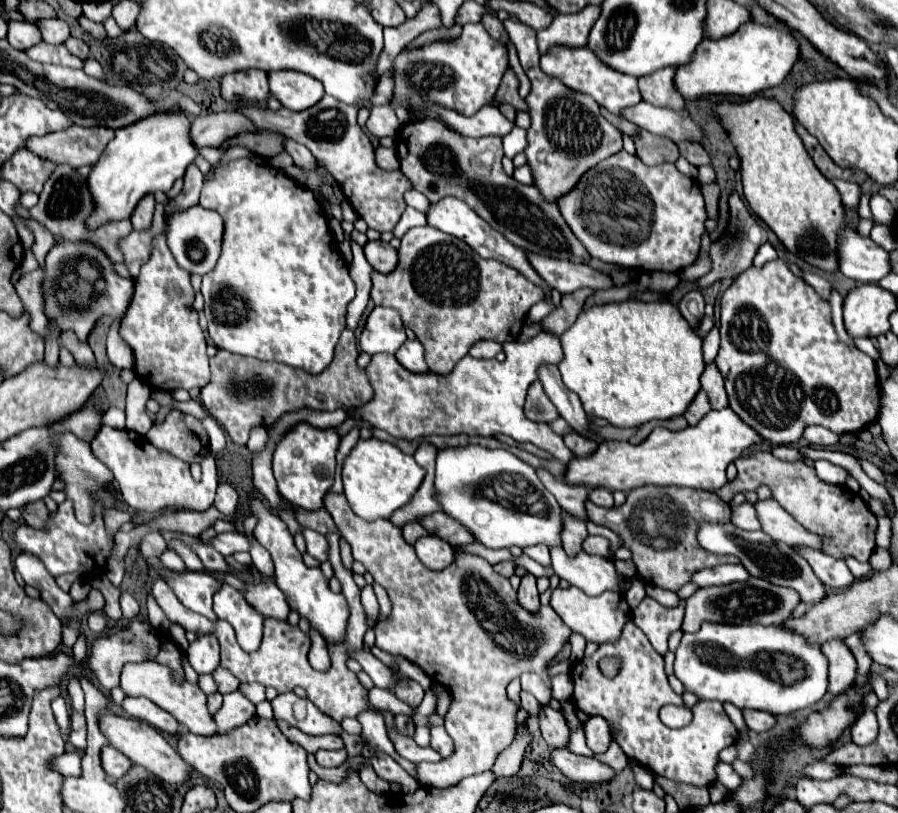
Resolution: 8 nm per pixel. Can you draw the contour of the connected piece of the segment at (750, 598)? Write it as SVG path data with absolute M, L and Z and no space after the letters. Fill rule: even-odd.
M749 577L743 583L705 587L705 589L699 589L695 595L691 595L685 605L685 619L681 629L685 633L693 633L693 631L699 631L701 623L705 621L733 623L733 625L749 625L749 623L781 625L787 619L791 619L791 613L799 603L801 603L801 595L791 587L779 587L765 579Z

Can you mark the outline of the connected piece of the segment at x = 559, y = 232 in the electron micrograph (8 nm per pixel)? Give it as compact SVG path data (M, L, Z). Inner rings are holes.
M415 119L399 127L395 143L401 171L411 179L417 191L427 195L431 203L437 203L449 195L465 201L491 227L501 231L511 243L517 243L529 253L553 259L567 259L573 263L587 263L591 259L589 251L573 235L573 231L561 217L557 203L541 199L541 193L533 185L521 185L503 171L503 147L499 137L461 137L439 121ZM483 151L491 151L495 155L489 167L483 165L479 159Z

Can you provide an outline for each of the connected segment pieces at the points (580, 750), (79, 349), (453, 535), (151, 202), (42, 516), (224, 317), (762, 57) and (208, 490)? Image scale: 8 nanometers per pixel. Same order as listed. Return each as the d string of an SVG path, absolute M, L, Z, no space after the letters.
M577 729L577 731L571 731L571 741L569 741L569 749L577 755L587 755L587 757L593 757L595 753L583 743L583 729Z
M71 331L63 333L61 339L63 339L63 345L71 351L71 355L75 357L75 361L77 361L79 365L85 365L85 367L93 367L93 365L95 365L93 351L89 349L87 343L79 343Z
M433 513L429 519L423 519L421 525L429 527L433 535L445 539L449 545L467 545L475 541L475 537L465 527L461 527L459 521L455 521L445 513Z
M147 195L145 199L141 199L139 207L131 215L133 229L137 229L137 231L149 229L151 221L153 221L153 211L155 211L155 199L153 199L153 195Z
M35 501L35 503L23 507L23 519L33 529L43 529L45 523L47 523L47 519L49 519L49 511L47 511L47 507L45 507L43 501Z
M235 159L235 161L229 161L227 165L217 167L213 171L213 177L205 179L205 185L201 191L201 205L215 209L225 221L221 257L219 257L215 269L209 271L207 275L203 275L203 285L201 285L201 293L205 299L203 311L205 311L205 317L209 323L209 337L213 339L213 343L219 349L227 349L227 351L233 351L239 355L257 357L261 361L279 361L279 363L285 363L289 367L301 367L309 373L321 373L333 359L333 349L341 337L341 331L345 329L347 305L355 297L355 283L349 275L349 267L347 267L345 259L339 255L339 249L337 249L333 235L329 233L329 223L323 215L321 203L317 203L317 199L313 197L313 193L309 189L293 183L285 173L273 169L271 165L259 165L251 159Z
M757 23L741 25L733 35L717 41L703 39L691 61L675 69L675 89L685 101L697 101L703 95L739 95L751 97L763 89L779 85L797 61L797 43L773 27L757 27Z
M103 425L91 441L91 447L93 447L93 453L113 471L113 477L115 477L113 485L117 483L117 491L123 503L127 503L129 507L135 507L137 511L157 513L167 507L205 511L213 505L215 490L217 491L218 487L213 454L208 454L200 463L202 477L197 483L189 473L189 463L157 451L145 437L133 431L121 431L121 429Z

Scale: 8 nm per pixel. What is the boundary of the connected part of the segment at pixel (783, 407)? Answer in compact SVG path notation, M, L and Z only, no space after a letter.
M775 259L775 261L769 261L765 263L763 267L755 267L751 265L749 269L745 269L737 279L733 279L731 287L723 293L721 297L721 349L719 349L719 355L715 359L721 375L725 377L725 389L727 389L727 395L729 395L729 407L749 425L753 427L763 439L771 441L773 445L783 445L783 443L795 443L805 427L809 425L821 425L821 427L827 427L827 429L865 429L869 427L877 415L879 415L879 377L877 377L877 369L875 369L875 361L861 353L859 349L851 349L847 347L845 343L841 343L835 335L835 329L833 329L833 323L831 323L831 307L829 303L825 303L811 285L807 285L803 279L795 277L787 263L783 259Z

